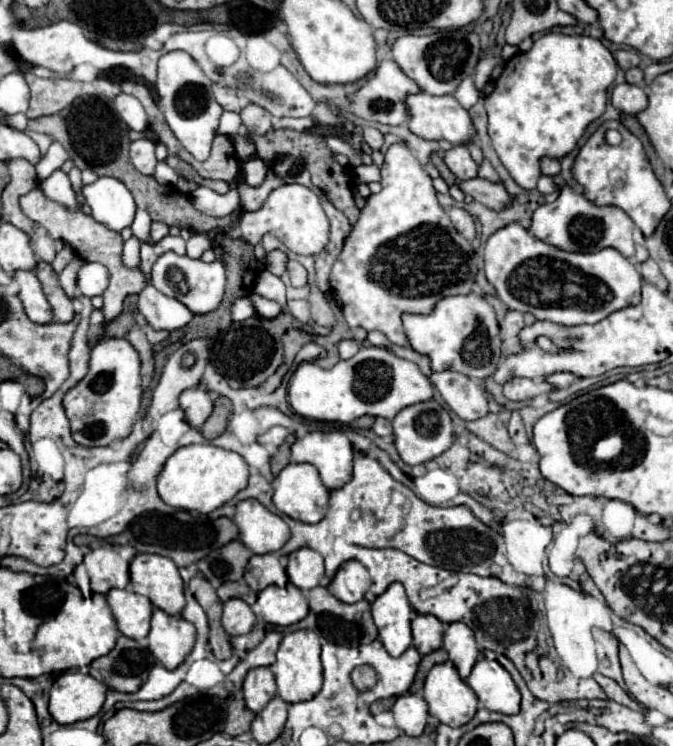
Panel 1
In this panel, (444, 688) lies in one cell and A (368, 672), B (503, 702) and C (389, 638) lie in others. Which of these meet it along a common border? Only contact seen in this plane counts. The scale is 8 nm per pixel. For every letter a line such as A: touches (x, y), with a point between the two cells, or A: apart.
A: apart
B: touches (473, 691)
C: apart

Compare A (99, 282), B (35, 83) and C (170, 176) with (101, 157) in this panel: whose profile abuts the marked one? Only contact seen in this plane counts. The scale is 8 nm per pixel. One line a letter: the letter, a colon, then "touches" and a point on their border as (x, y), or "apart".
A: apart
B: touches (71, 103)
C: touches (161, 183)

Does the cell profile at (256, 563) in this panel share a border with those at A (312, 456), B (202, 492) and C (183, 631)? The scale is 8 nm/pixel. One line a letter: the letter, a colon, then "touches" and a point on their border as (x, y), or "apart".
A: apart
B: apart
C: apart

